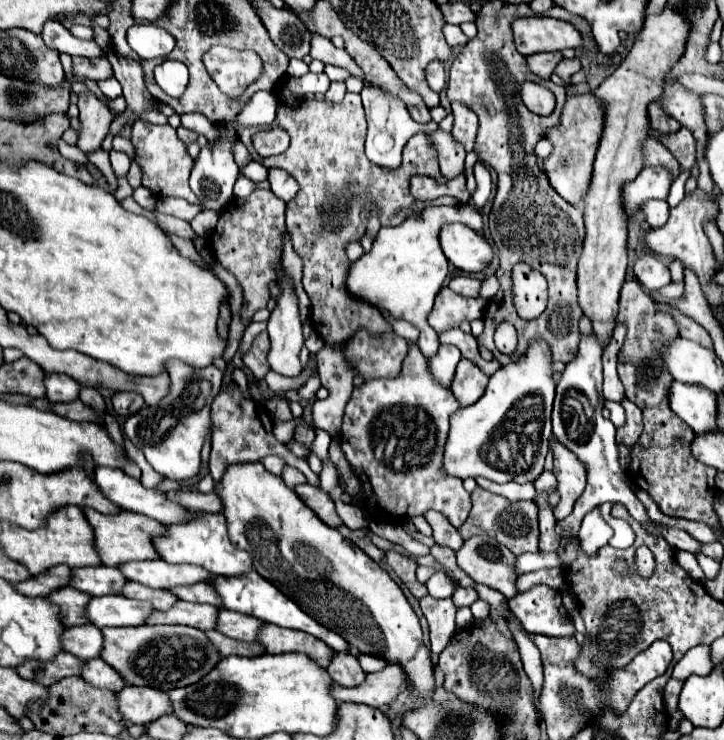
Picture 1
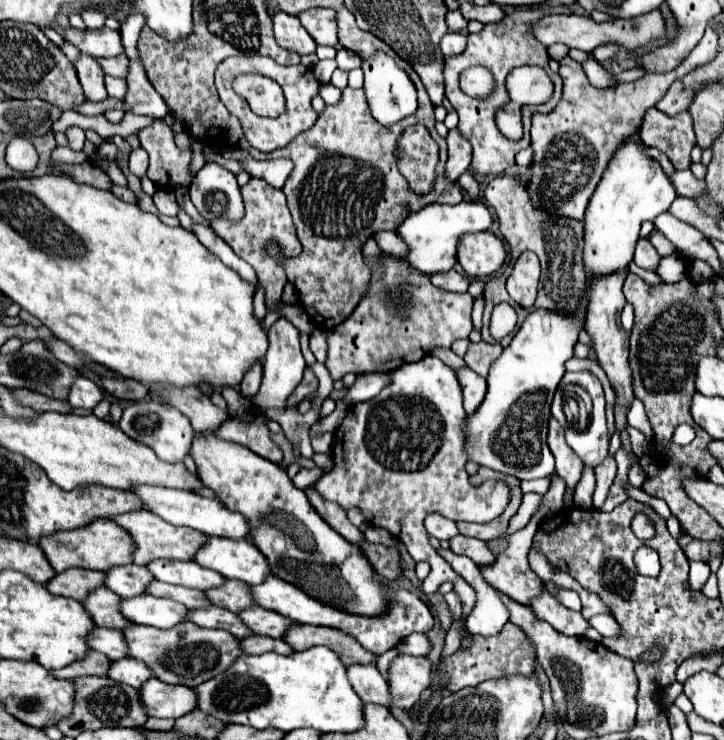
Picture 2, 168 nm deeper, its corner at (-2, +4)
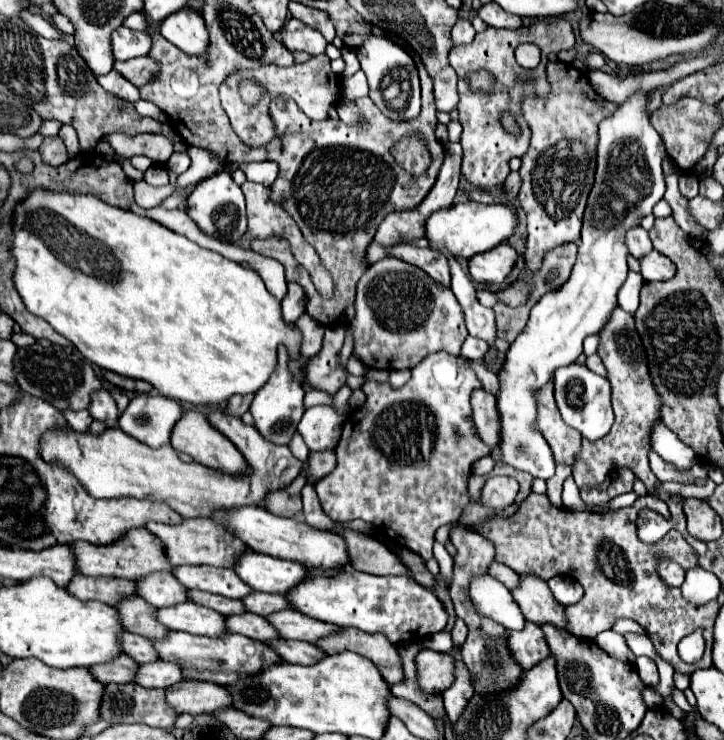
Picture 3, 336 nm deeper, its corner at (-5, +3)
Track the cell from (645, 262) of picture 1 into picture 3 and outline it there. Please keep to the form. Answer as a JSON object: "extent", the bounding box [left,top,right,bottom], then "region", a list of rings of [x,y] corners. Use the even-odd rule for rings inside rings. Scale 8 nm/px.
{"extent":[626,226,652,258],"region":[[[640,226],[632,228],[628,234],[626,234],[626,246],[628,246],[628,252],[636,258],[648,254],[652,250],[652,242],[648,238],[648,232]]]}

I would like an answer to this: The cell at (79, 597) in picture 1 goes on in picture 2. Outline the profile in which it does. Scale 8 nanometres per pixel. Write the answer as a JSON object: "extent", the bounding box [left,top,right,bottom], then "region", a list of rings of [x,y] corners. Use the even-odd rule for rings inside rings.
{"extent":[83,587,129,629],"region":[[[97,587],[87,595],[87,599],[83,601],[83,607],[91,615],[97,627],[123,629],[129,621],[121,619],[121,613],[117,611],[117,599],[119,597],[107,587]]]}

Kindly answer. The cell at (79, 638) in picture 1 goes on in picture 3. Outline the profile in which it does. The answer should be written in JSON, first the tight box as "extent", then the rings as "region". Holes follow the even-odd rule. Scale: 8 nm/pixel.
{"extent":[122,632,158,664],"region":[[[124,632],[122,634],[122,650],[124,654],[132,656],[138,664],[146,664],[146,662],[156,662],[158,660],[158,652],[152,646],[152,640],[132,634],[132,632]]]}

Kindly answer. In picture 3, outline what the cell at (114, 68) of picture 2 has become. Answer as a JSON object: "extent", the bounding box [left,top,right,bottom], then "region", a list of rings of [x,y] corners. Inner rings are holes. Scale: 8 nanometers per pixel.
{"extent":[114,56,160,88],"region":[[[150,56],[132,58],[132,60],[126,60],[126,62],[116,62],[114,68],[138,88],[144,86],[146,82],[154,80],[160,72],[160,64]]]}

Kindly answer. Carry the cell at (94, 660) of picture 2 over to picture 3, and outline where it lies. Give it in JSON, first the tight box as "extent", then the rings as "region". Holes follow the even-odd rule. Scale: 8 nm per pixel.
{"extent":[90,654,140,684],"region":[[[122,654],[116,660],[110,660],[108,664],[92,666],[90,670],[104,684],[112,684],[112,682],[130,684],[130,682],[134,682],[134,676],[136,676],[138,668],[140,668],[140,664],[136,664],[130,656]]]}

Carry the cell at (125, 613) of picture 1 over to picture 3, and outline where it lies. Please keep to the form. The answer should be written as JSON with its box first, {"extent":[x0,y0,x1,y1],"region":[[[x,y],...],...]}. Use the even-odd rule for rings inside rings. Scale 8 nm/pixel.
{"extent":[156,600,228,638],"region":[[[190,600],[172,608],[160,608],[156,618],[170,630],[182,630],[196,636],[220,638],[228,634],[226,616]]]}

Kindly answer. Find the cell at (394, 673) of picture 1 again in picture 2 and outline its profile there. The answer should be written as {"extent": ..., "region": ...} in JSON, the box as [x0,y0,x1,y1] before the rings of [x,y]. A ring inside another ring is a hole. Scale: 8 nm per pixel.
{"extent":[389,655,431,711],"region":[[[397,655],[389,667],[389,693],[393,705],[409,711],[429,687],[431,663],[425,657]]]}

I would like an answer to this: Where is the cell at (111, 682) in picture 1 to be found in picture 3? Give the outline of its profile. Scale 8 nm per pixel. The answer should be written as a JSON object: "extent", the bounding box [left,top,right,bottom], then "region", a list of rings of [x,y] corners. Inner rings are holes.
{"extent":[136,660,184,688],"region":[[[164,660],[142,664],[140,672],[136,674],[136,682],[144,688],[170,688],[180,680],[184,680],[182,668],[174,662],[164,662]]]}

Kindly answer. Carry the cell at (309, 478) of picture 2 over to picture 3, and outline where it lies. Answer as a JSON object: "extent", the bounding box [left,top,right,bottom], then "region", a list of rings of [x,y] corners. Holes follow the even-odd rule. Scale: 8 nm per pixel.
{"extent":[308,450,336,482],"region":[[[334,450],[310,452],[310,458],[308,458],[308,462],[310,462],[310,478],[308,478],[308,482],[320,480],[324,474],[328,474],[334,468],[334,460],[336,460]]]}

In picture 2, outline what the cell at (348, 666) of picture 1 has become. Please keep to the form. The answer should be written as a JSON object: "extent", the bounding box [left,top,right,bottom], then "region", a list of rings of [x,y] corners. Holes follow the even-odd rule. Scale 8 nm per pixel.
{"extent":[347,665,391,707],"region":[[[351,665],[347,667],[347,677],[351,687],[363,699],[363,703],[377,703],[383,707],[391,707],[387,683],[375,665]]]}

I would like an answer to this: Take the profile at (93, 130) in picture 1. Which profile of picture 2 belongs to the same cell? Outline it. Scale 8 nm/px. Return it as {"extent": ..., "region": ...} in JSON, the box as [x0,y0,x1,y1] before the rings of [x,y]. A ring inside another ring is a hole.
{"extent":[75,55,109,103],"region":[[[81,55],[79,61],[75,63],[75,69],[77,69],[77,75],[79,75],[79,81],[83,85],[87,101],[99,103],[99,101],[105,101],[109,97],[105,83],[103,83],[105,75],[103,75],[99,63],[91,55]]]}

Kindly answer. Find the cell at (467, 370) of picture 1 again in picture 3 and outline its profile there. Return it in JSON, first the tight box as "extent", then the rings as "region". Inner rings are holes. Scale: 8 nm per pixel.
{"extent":[472,390,500,454],"region":[[[486,390],[472,392],[472,410],[476,434],[490,448],[492,454],[500,450],[500,414],[496,408],[496,398]]]}

